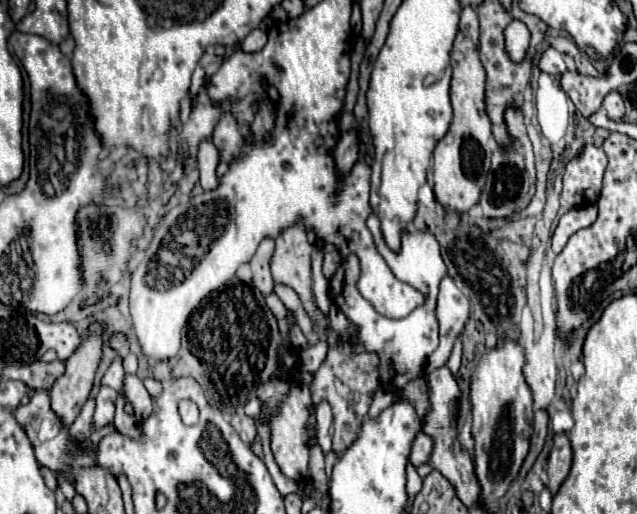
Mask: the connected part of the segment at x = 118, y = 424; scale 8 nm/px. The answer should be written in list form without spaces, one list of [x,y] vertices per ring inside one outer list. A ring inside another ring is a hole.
[[[120,393],[116,399],[116,417],[114,417],[114,427],[118,433],[128,435],[128,437],[138,437],[138,419],[134,415],[128,415],[124,411],[124,395]]]

